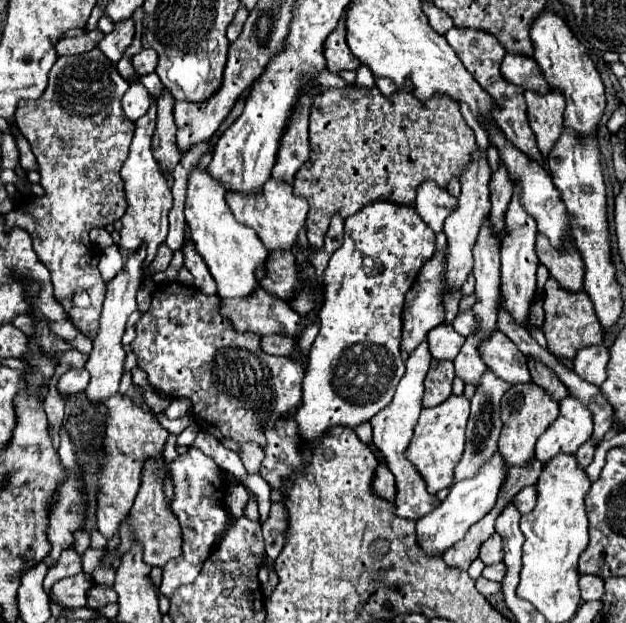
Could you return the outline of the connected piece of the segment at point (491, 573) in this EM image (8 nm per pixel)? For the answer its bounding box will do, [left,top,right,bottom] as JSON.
[482,564,506,582]

